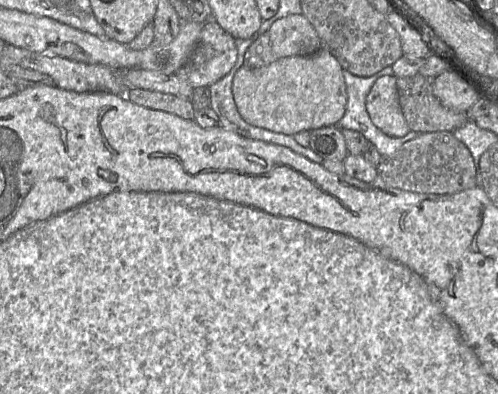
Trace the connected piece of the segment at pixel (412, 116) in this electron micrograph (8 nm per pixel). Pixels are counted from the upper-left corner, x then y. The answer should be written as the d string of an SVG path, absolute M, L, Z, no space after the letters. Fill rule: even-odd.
M417 74L396 80L399 103L411 131L453 132L471 121L467 111L445 107L433 94L432 80Z

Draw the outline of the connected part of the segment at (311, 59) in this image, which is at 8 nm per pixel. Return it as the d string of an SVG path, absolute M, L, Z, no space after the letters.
M326 48L309 56L281 58L260 68L241 66L233 78L232 93L238 112L246 122L292 136L337 125L347 104L343 69Z

